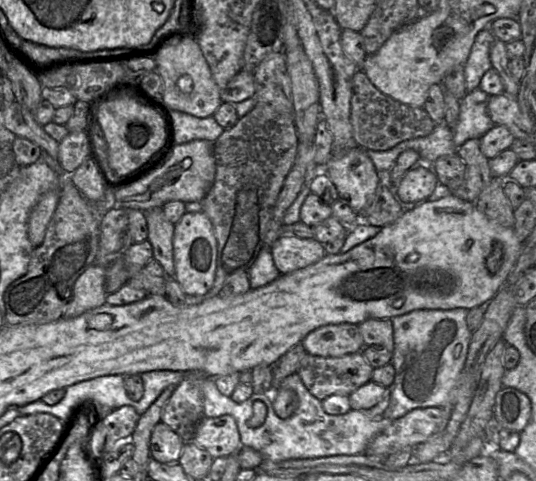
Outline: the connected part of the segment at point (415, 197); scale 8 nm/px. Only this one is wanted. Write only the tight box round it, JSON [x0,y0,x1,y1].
[397,166,437,203]

